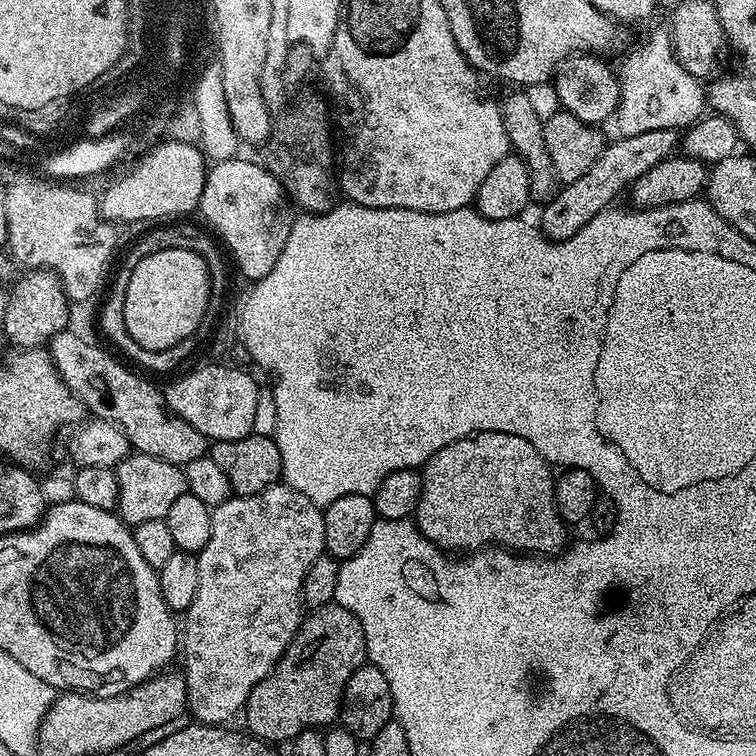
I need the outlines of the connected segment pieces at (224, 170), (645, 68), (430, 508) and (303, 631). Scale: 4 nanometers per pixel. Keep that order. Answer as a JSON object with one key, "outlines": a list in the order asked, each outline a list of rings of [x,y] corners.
{"outlines":[[[[237,156],[215,162],[208,168],[198,210],[220,234],[219,239],[223,245],[230,248],[239,270],[249,279],[248,281],[255,282],[270,274],[275,263],[278,262],[278,257],[286,244],[286,238],[289,237],[289,230],[292,229],[294,212],[290,210],[292,204],[282,181],[269,172],[265,165],[243,158]]],[[[667,27],[656,28],[624,61],[621,62],[620,68],[618,64],[618,79],[620,82],[620,104],[616,107],[616,115],[614,117],[614,124],[617,124],[621,129],[619,130],[624,134],[635,134],[638,132],[649,132],[650,130],[658,130],[659,128],[676,128],[684,124],[683,126],[691,126],[705,115],[706,112],[706,88],[701,81],[694,78],[694,74],[690,74],[690,70],[686,70],[686,66],[682,66],[682,62],[678,62],[676,57],[676,51],[672,49],[672,34]]],[[[477,432],[475,436],[468,436],[465,440],[454,442],[445,448],[437,448],[422,468],[422,498],[416,507],[414,522],[420,527],[420,532],[427,540],[434,542],[449,554],[471,554],[477,550],[487,549],[489,546],[499,546],[516,554],[556,554],[565,547],[566,525],[556,509],[556,481],[553,465],[544,460],[542,454],[534,450],[530,442],[526,442],[526,438],[518,438],[509,432]]],[[[333,602],[305,615],[296,636],[274,666],[274,670],[270,670],[270,674],[266,674],[266,678],[262,678],[262,682],[258,682],[254,690],[250,690],[250,698],[242,709],[242,720],[248,723],[247,731],[265,742],[271,736],[280,736],[285,742],[291,742],[308,729],[320,730],[331,725],[340,715],[340,703],[344,697],[346,682],[350,682],[350,674],[354,674],[354,670],[365,664],[367,654],[362,622],[358,622],[358,618],[350,614],[350,610]]]]}

